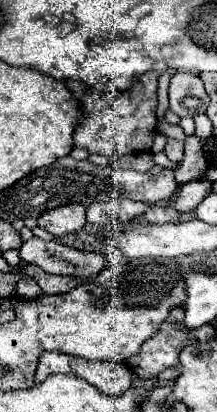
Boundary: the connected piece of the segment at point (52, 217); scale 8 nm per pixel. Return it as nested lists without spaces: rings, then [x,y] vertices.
[[[61,205],[57,209],[51,209],[49,213],[43,213],[37,219],[39,227],[49,231],[55,237],[61,237],[65,233],[79,231],[85,225],[85,207],[83,205]]]

